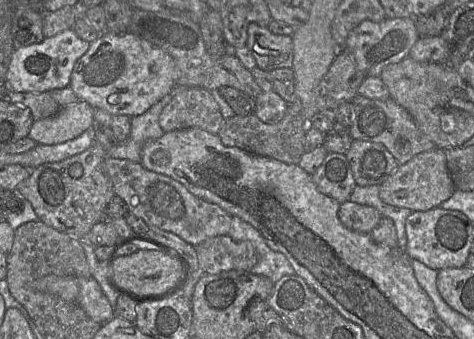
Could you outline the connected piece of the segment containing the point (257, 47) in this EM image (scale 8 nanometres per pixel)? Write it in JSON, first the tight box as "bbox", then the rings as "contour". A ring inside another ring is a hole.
{"bbox":[247,23,293,72],"contour":[[[250,23],[247,29],[247,44],[257,66],[267,72],[293,66],[292,35],[276,35],[268,27]]]}

